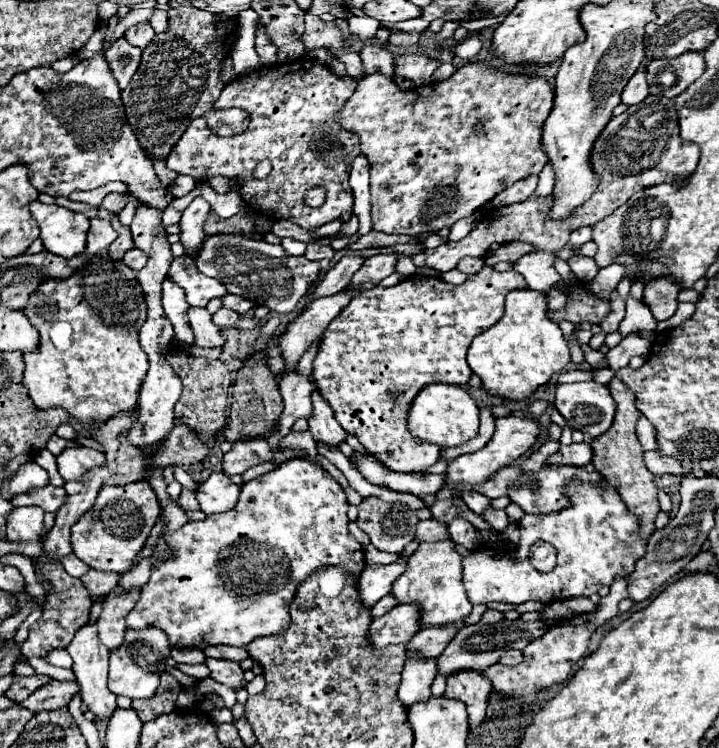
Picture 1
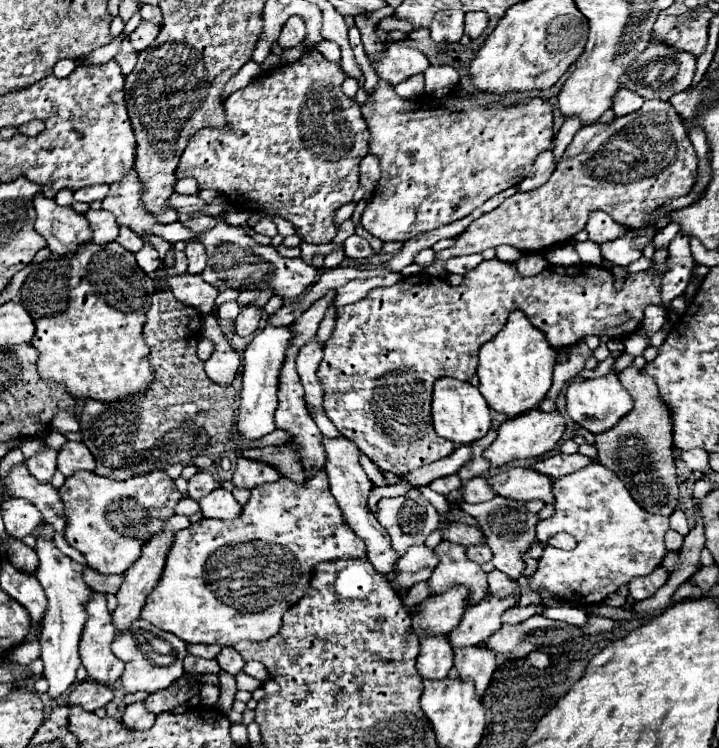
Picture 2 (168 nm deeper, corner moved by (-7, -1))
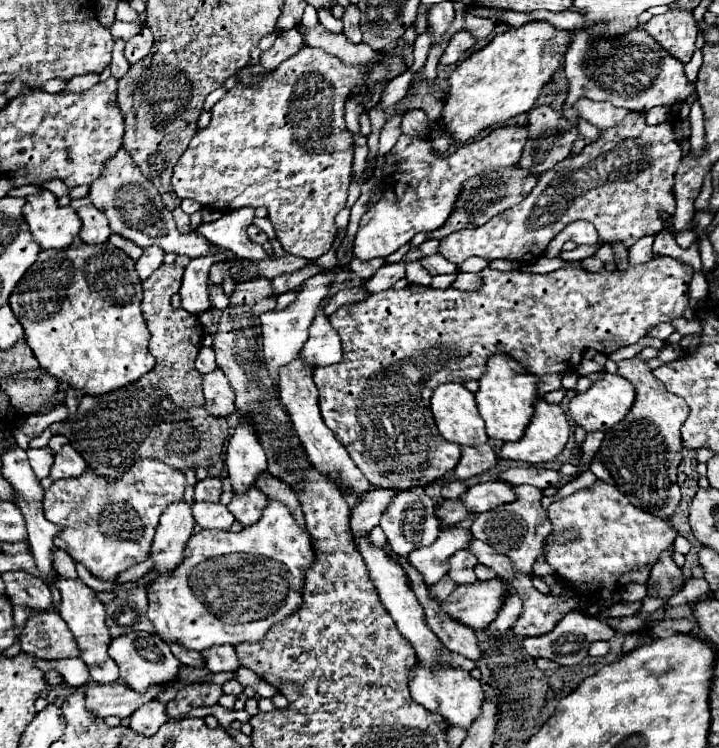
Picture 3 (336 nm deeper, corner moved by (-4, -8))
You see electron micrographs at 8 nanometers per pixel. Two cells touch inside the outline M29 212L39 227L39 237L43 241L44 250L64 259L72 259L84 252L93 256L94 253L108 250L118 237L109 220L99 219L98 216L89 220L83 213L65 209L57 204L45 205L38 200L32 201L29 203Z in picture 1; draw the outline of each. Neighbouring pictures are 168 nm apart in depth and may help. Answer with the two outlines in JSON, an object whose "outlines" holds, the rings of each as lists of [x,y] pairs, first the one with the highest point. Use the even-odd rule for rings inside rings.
{"outlines":[[[[40,201],[29,203],[29,212],[39,227],[39,237],[45,251],[72,259],[86,252],[90,220],[57,204],[45,205]]],[[[98,216],[90,219],[90,229],[87,233],[86,252],[93,256],[99,251],[108,250],[108,247],[115,242],[118,235],[111,226],[111,222],[105,219],[99,219]]]]}

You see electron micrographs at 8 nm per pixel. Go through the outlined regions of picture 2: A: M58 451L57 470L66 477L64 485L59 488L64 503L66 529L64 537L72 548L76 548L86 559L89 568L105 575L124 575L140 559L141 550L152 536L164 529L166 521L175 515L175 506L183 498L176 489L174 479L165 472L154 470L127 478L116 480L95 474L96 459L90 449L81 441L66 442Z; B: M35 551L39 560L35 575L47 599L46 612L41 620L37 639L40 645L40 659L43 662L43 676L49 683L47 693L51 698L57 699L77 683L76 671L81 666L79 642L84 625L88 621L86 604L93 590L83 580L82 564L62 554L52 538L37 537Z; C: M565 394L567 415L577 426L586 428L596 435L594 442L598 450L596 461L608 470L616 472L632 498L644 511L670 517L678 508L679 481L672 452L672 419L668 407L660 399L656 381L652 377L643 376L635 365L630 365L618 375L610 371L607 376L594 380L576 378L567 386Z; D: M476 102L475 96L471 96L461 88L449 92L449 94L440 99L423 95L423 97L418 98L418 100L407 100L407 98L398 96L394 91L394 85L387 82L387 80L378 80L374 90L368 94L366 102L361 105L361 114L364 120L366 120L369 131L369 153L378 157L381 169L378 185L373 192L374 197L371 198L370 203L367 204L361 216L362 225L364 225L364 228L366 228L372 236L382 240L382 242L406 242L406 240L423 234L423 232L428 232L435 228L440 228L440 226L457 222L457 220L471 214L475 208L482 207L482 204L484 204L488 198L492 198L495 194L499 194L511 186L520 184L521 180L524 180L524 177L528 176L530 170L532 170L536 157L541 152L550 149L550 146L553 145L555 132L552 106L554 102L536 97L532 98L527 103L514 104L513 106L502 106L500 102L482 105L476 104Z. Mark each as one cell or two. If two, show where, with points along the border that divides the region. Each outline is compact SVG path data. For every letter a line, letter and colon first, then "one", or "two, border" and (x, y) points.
A: two, border (93, 471), (79, 470), (66, 477)
B: one
C: two, border (617, 375), (619, 383), (631, 398), (632, 406), (612, 427), (596, 435)
D: one

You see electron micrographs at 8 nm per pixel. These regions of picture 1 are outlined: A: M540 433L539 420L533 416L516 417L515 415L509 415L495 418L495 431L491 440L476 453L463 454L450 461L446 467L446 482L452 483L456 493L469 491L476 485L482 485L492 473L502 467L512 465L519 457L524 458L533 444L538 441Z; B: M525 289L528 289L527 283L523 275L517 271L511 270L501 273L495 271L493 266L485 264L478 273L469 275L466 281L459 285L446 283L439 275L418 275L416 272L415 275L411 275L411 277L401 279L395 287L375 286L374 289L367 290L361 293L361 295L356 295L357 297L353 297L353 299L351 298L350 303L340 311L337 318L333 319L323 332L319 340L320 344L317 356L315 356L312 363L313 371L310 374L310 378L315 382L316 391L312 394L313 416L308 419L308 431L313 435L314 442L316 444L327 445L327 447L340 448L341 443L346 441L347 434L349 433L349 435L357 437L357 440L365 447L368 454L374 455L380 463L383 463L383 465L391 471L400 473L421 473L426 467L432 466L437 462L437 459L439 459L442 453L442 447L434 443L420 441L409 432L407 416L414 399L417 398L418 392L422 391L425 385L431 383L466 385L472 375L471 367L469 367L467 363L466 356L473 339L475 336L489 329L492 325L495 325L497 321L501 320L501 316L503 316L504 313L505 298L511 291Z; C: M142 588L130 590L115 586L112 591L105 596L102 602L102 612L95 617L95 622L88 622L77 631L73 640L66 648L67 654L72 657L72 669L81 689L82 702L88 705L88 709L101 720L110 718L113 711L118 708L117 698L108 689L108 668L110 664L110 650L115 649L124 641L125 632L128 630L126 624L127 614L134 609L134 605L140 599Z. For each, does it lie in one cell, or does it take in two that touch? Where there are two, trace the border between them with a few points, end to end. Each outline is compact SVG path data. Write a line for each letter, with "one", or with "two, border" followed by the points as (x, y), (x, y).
A: one
B: two, border (316, 390), (328, 402), (334, 418), (347, 433)
C: two, border (95, 622), (98, 638), (110, 649)

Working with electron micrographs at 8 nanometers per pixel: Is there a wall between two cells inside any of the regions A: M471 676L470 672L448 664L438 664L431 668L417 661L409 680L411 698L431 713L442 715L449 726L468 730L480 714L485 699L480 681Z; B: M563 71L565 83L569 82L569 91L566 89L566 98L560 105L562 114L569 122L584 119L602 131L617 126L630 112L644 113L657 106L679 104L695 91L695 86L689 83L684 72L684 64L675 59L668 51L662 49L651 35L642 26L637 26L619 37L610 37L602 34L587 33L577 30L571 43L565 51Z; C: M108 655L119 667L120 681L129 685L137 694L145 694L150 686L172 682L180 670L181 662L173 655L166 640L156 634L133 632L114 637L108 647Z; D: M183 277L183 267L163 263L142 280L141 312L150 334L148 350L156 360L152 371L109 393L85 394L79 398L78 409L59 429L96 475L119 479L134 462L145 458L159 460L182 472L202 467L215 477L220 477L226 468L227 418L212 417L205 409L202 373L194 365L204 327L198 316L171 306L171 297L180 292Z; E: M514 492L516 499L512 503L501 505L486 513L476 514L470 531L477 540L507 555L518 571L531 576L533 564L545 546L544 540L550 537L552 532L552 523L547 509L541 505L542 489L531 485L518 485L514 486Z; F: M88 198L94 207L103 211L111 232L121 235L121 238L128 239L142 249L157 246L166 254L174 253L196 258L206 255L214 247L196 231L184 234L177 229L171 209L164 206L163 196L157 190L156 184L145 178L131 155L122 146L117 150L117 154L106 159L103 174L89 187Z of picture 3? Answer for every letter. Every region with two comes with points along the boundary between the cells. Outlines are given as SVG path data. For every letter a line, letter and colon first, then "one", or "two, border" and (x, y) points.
A: one
B: two, border (630, 111), (607, 100), (580, 97), (572, 105), (578, 118)
C: one
D: one
E: one
F: one

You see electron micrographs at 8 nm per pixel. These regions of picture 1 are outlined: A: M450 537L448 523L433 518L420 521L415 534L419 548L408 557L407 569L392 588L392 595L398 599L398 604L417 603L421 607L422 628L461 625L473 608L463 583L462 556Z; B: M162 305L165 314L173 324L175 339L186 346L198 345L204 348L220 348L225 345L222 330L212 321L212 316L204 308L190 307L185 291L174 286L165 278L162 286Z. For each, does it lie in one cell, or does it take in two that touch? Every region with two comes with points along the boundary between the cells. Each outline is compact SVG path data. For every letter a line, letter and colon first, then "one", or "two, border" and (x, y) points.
A: two, border (449, 540), (434, 541), (419, 542)
B: two, border (190, 307), (187, 310), (187, 319), (194, 336), (194, 343)

